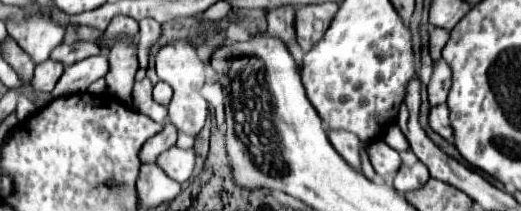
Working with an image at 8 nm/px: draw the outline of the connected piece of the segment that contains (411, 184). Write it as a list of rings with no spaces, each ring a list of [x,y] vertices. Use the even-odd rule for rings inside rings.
[[[416,161],[412,167],[408,165],[400,165],[396,177],[394,177],[394,189],[404,193],[404,191],[412,191],[416,187],[422,187],[424,181],[428,181],[430,173],[426,169],[426,165],[422,165],[420,161]]]

